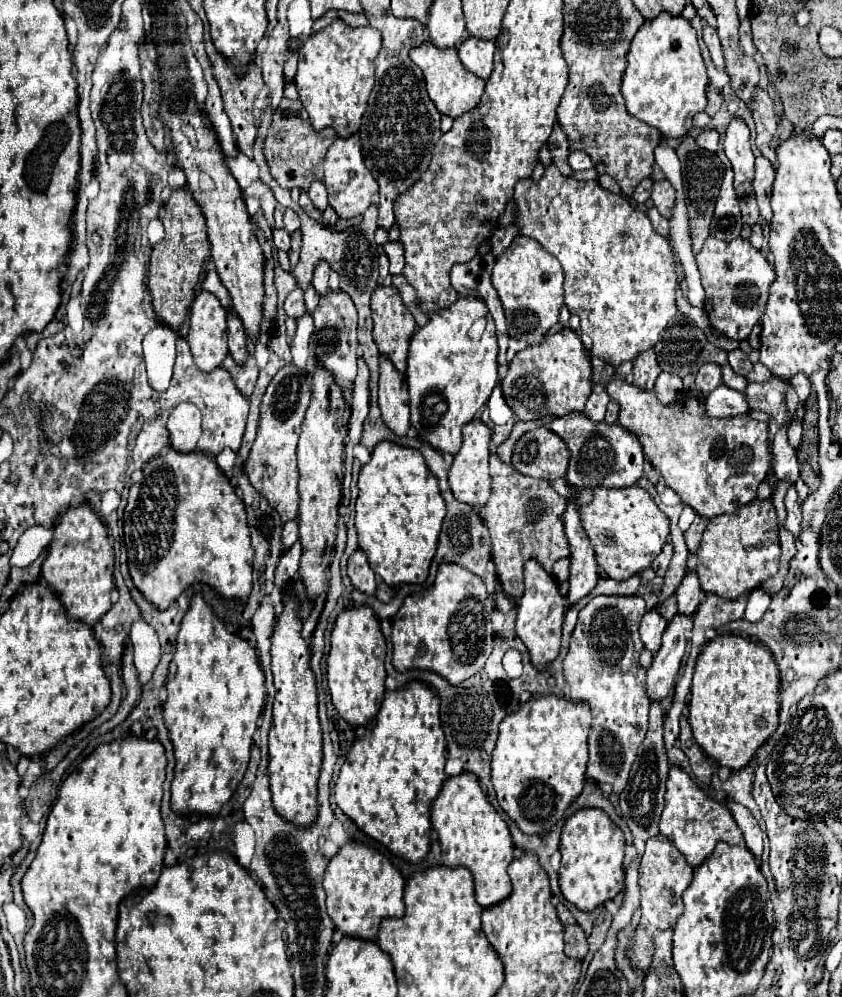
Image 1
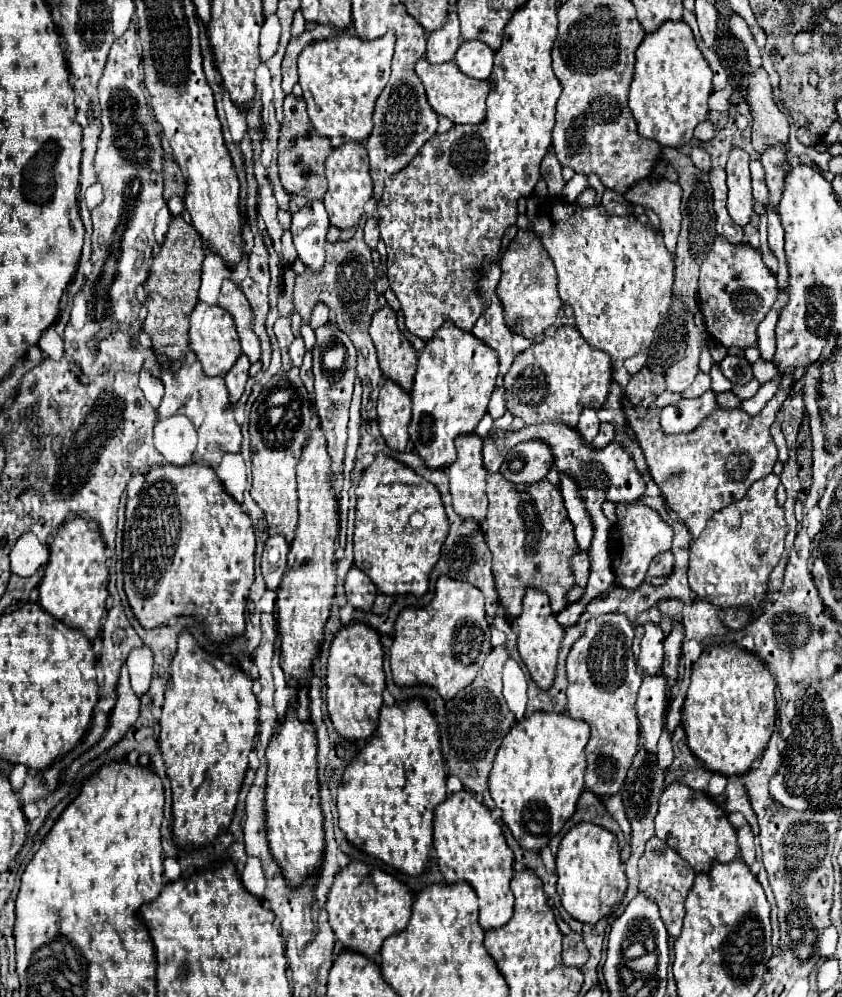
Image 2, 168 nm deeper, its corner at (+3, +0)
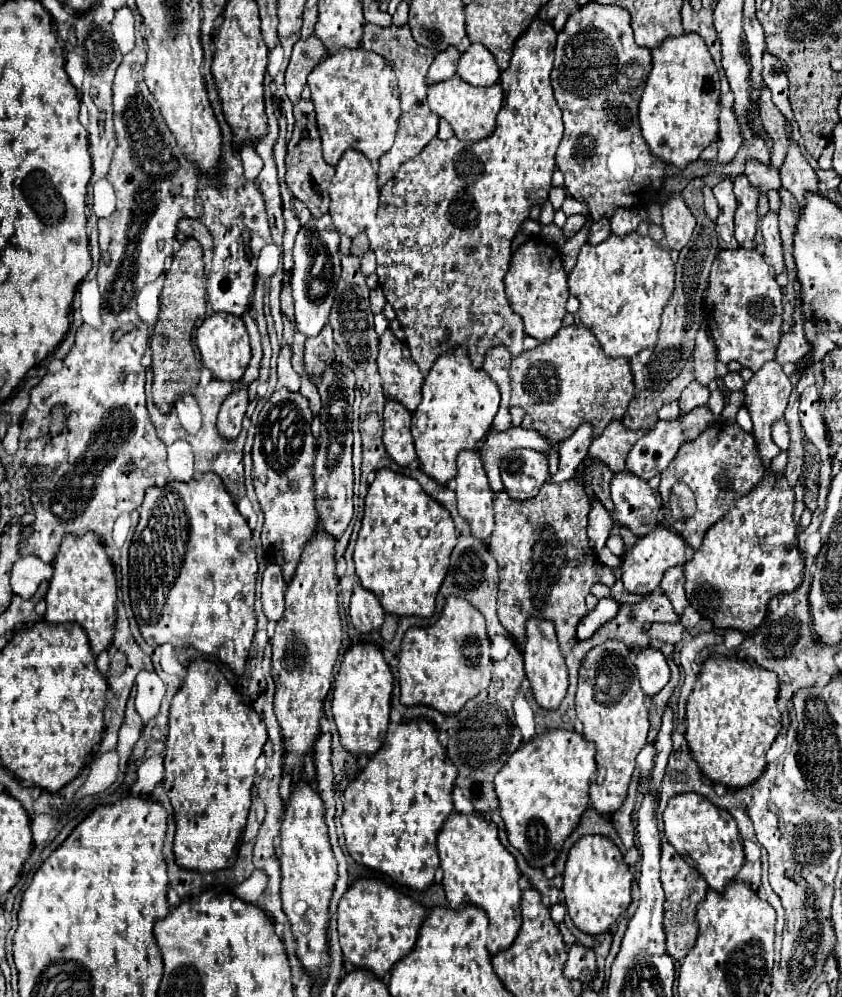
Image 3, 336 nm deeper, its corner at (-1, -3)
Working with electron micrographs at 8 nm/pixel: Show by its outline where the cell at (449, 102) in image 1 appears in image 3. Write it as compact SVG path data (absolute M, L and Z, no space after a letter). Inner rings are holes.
M451 77L439 83L431 83L427 87L427 101L431 111L435 111L441 119L449 121L455 137L467 139L467 141L479 141L493 133L495 129L495 117L503 105L503 89L499 83L491 87L473 87L469 83L463 83L461 77Z

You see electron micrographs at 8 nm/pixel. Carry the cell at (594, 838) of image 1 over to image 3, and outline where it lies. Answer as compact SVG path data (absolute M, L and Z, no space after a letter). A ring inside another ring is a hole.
M583 835L569 851L563 871L563 895L571 921L583 933L599 935L627 911L631 903L631 871L619 847L603 835Z

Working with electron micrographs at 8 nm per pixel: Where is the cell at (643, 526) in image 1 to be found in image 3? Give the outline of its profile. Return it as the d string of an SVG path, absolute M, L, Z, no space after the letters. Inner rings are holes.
M657 523L647 535L637 537L635 545L621 557L621 581L629 593L651 593L659 587L663 573L673 567L685 563L685 541L669 527Z

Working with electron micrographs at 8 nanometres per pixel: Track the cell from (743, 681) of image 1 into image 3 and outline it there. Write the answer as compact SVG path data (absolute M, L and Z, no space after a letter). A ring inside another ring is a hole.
M715 655L715 657L709 657L701 665L697 683L691 691L691 697L687 699L685 739L689 743L691 757L697 761L697 765L705 777L709 777L713 783L721 783L729 789L739 789L739 787L753 783L763 773L765 753L783 727L781 711L777 707L777 697L779 697L777 675L755 663L749 663L739 657Z

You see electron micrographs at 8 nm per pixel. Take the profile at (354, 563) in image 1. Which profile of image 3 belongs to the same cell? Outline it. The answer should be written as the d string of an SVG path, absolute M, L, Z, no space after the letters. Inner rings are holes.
M359 583L351 595L351 621L359 633L369 633L383 625L383 607L375 593L363 589Z

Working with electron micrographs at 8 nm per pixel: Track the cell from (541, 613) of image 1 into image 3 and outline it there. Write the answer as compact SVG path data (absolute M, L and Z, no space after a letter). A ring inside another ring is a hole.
M529 617L523 657L525 657L525 673L531 683L535 701L543 709L557 709L567 693L567 667L565 667L565 659L559 649L559 641L557 641L555 627L551 625L551 621L541 619L541 617Z

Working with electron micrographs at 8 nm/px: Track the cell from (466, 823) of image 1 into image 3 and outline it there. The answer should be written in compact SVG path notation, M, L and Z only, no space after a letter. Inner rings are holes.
M453 811L437 835L437 849L449 907L457 909L467 903L481 907L489 917L489 953L509 947L521 927L521 889L517 885L517 861L499 841L497 825L485 821L479 813L463 815Z

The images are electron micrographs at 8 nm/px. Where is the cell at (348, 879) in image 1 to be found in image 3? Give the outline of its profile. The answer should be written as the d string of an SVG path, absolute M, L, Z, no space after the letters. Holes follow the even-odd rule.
M377 879L355 881L337 907L337 931L343 955L355 967L363 967L377 977L383 977L415 945L425 913L425 907L415 903L409 895L399 893Z

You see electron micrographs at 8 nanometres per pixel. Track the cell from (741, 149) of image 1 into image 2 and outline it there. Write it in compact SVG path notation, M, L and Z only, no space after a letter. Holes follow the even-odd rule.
M735 148L727 162L727 188L729 188L729 216L735 224L749 224L753 212L751 196L751 174L749 174L749 154Z

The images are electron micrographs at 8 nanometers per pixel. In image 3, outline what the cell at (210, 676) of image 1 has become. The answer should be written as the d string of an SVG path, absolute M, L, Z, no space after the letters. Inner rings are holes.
M203 659L191 661L181 689L171 701L169 733L165 747L165 789L175 809L175 861L183 869L209 873L231 867L239 849L245 821L251 805L251 787L255 781L255 761L267 741L267 729L253 705L247 703L225 679L215 663Z

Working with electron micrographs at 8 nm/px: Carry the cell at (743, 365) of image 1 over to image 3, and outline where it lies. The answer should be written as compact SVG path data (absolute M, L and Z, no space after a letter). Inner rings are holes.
M731 371L723 377L723 383L725 383L727 391L743 391L743 387L745 387L743 377L739 373L731 373Z

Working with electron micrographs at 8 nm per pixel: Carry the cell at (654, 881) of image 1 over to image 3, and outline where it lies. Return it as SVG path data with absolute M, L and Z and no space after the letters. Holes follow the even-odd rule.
M663 841L663 855L661 855L661 883L665 891L665 929L667 929L667 951L675 961L683 961L683 957L689 953L691 945L695 943L695 913L699 901L703 901L703 895L707 893L707 883L699 875L697 869L687 865L683 857Z

